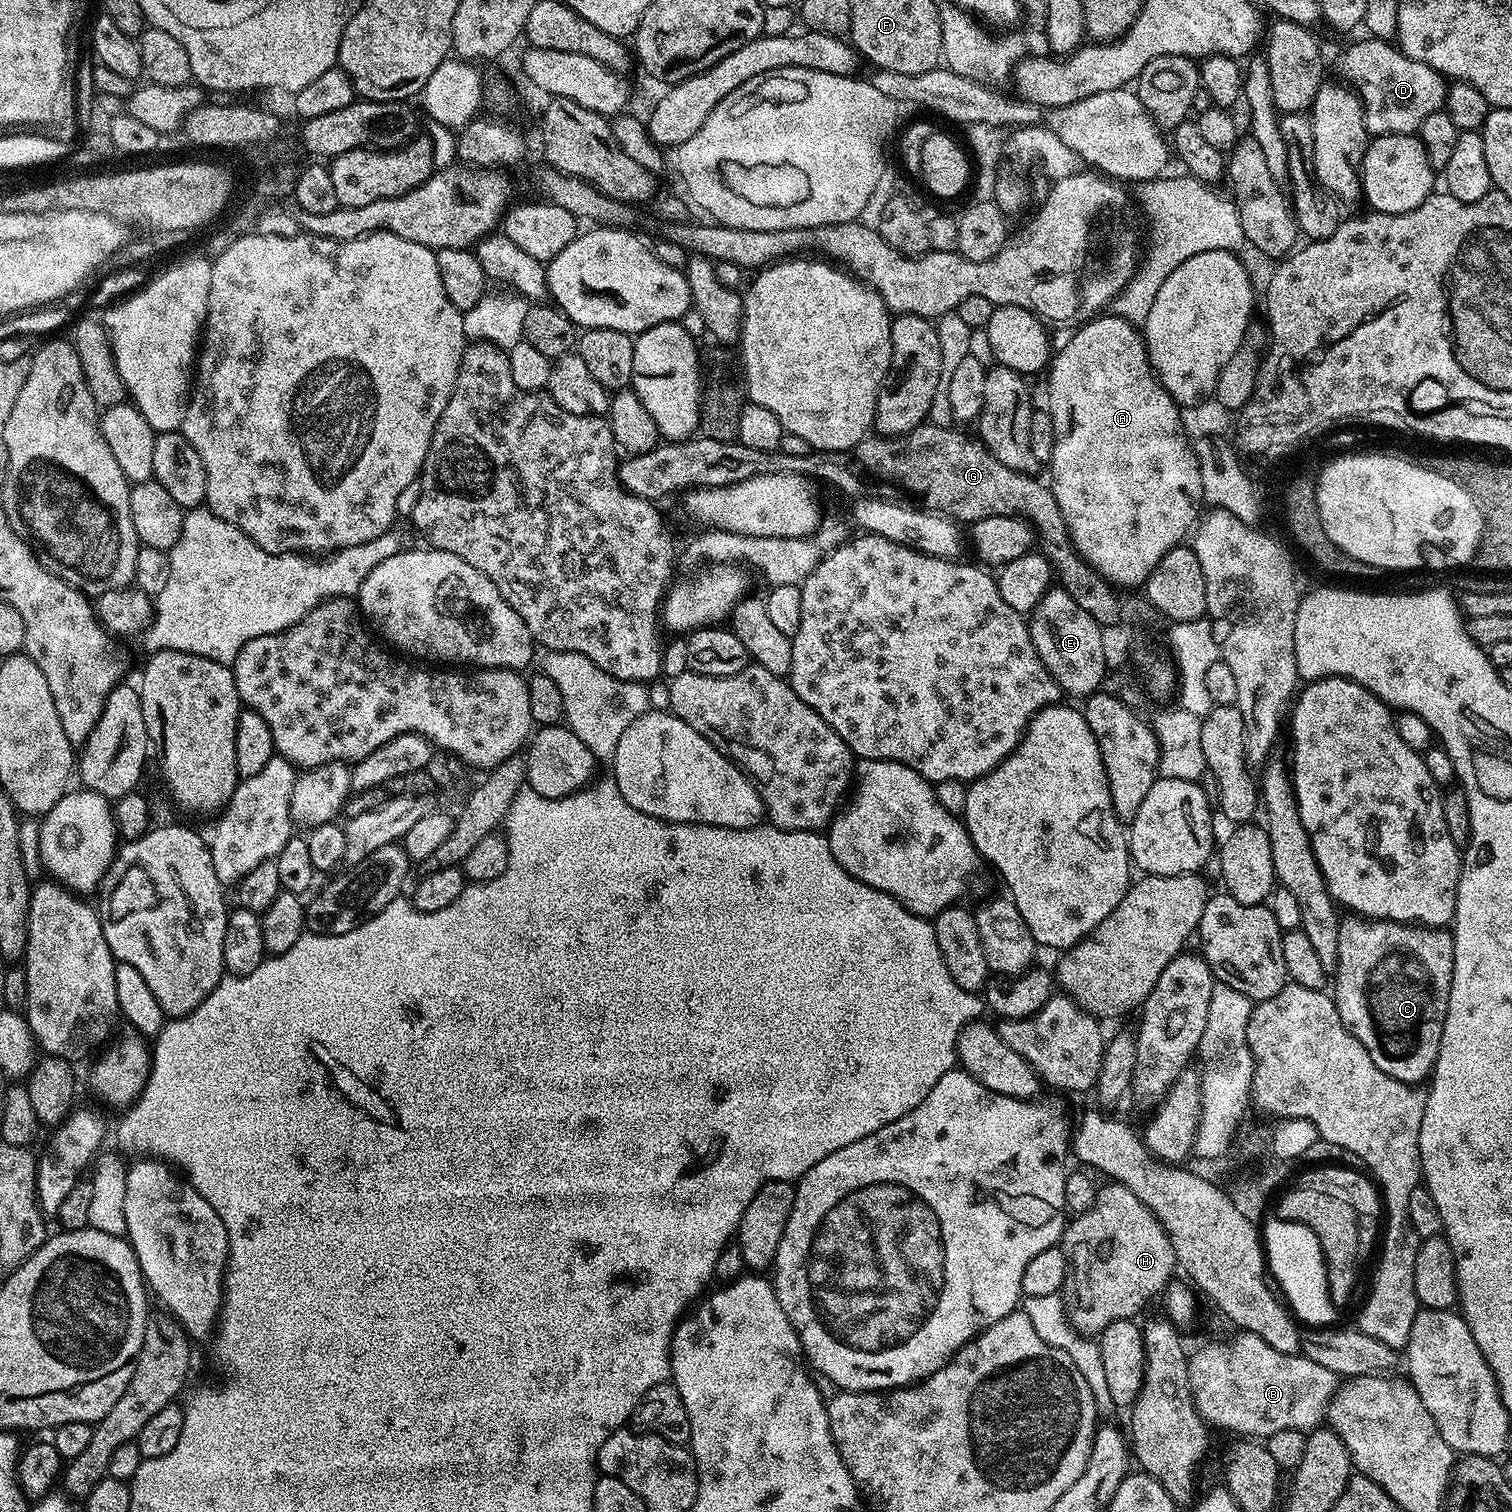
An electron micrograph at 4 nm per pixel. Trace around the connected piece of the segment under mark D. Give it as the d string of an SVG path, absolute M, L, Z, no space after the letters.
M1375 38L1363 39L1345 50L1340 68L1344 71L1343 79L1353 89L1361 90L1368 84L1366 123L1369 133L1373 137L1419 133L1424 119L1444 107L1447 92L1445 77L1426 66L1426 62L1407 56L1395 43Z

